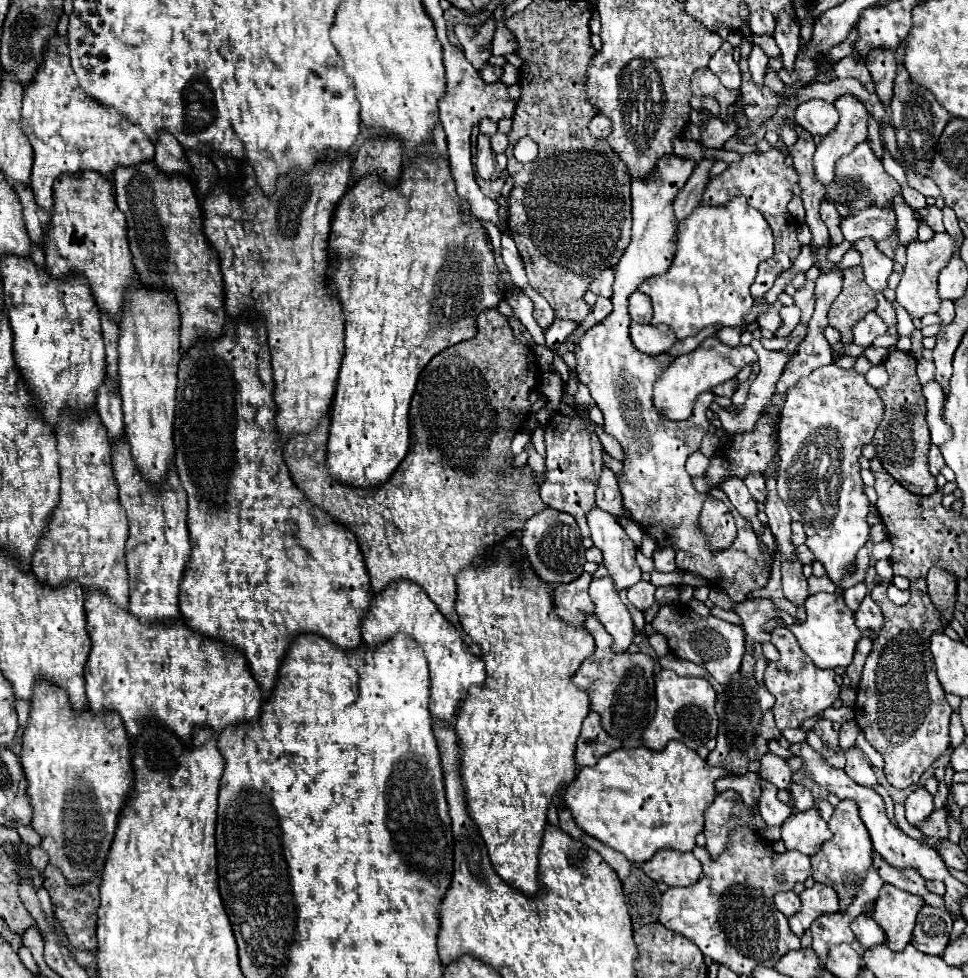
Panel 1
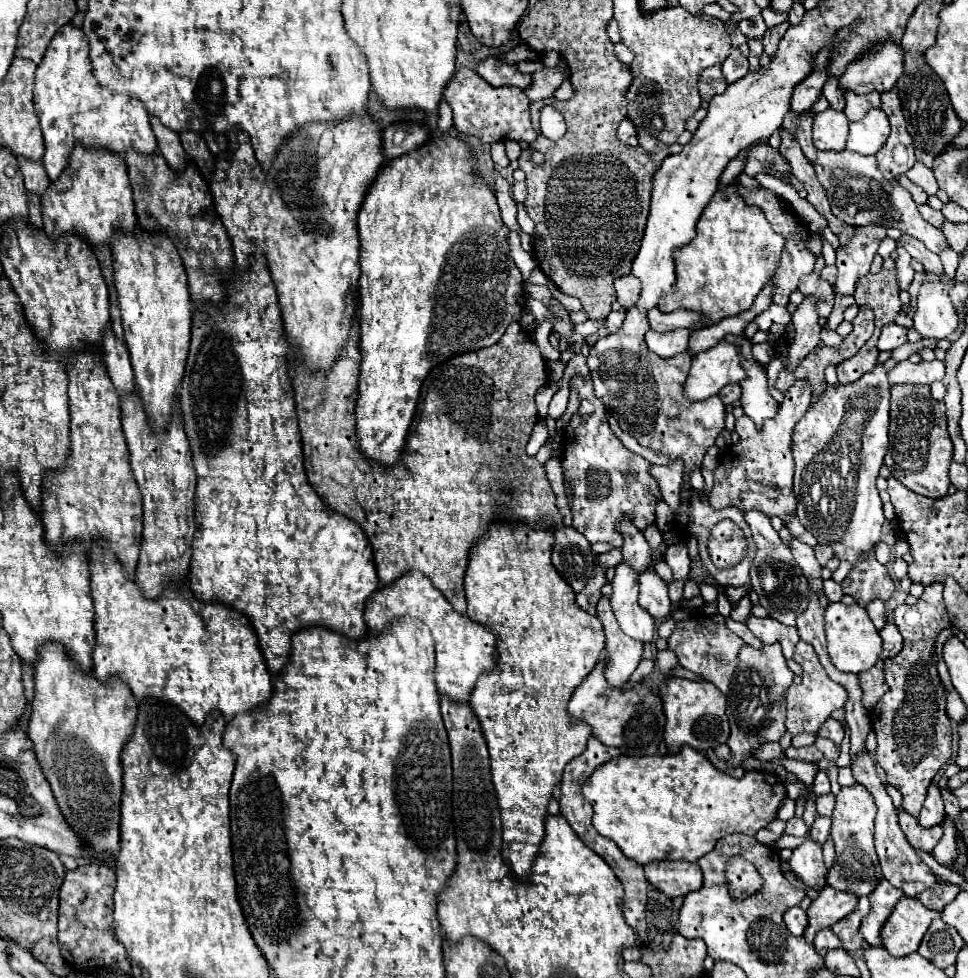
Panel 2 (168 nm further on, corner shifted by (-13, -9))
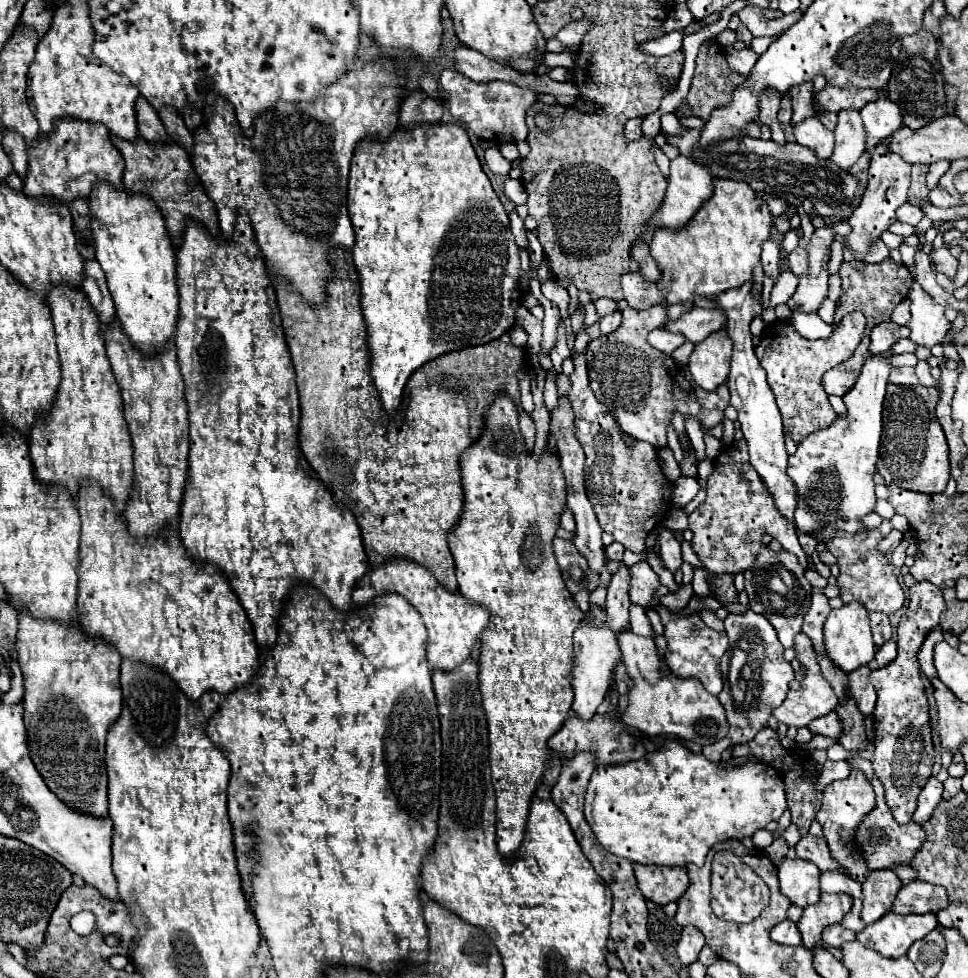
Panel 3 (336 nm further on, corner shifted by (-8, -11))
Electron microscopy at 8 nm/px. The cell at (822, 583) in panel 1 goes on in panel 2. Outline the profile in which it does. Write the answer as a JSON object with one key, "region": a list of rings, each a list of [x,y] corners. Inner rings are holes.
{"region":[[[833,579],[825,581],[825,587],[823,587],[823,591],[825,591],[825,595],[827,595],[827,599],[829,599],[829,601],[841,601],[841,597],[843,597],[841,585],[839,585],[839,583],[835,583]]]}

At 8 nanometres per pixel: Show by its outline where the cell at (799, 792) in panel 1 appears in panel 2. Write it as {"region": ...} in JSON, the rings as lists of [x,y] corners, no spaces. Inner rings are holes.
{"region":[[[817,815],[809,837],[811,837],[815,843],[823,845],[823,843],[827,841],[827,837],[829,837],[829,829],[831,829],[831,819],[829,819],[829,817],[819,817],[819,815]]]}

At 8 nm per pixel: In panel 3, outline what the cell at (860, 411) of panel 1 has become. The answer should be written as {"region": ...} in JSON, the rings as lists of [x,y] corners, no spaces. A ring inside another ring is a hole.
{"region":[[[872,355],[864,367],[860,377],[856,379],[854,387],[842,397],[846,405],[846,415],[838,415],[834,425],[828,425],[826,429],[818,429],[818,433],[810,433],[810,437],[804,437],[798,443],[798,449],[794,455],[790,455],[788,461],[788,475],[792,477],[796,489],[798,489],[798,509],[794,513],[796,527],[804,535],[812,535],[818,541],[832,541],[838,531],[866,531],[862,519],[874,511],[876,495],[874,495],[874,473],[876,473],[876,461],[878,461],[878,449],[880,449],[880,433],[882,433],[882,401],[888,385],[888,373],[890,373],[890,361],[886,361],[882,355]]]}

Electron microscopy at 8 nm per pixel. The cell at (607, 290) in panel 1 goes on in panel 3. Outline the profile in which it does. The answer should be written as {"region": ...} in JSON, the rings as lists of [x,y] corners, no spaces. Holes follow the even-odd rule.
{"region":[[[640,273],[622,275],[622,291],[626,303],[634,309],[648,309],[650,305],[666,301],[666,289],[658,291],[656,285],[646,287]]]}

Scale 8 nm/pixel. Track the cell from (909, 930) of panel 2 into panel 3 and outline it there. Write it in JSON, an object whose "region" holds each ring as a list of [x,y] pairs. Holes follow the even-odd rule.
{"region":[[[886,913],[874,925],[864,927],[856,933],[858,941],[868,949],[874,949],[882,957],[902,957],[908,953],[910,945],[926,933],[938,927],[936,915],[900,915],[900,913]]]}

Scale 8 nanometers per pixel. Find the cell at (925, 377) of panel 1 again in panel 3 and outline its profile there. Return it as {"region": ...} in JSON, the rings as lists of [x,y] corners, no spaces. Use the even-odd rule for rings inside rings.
{"region":[[[900,367],[890,371],[890,383],[894,385],[918,385],[918,377],[914,367]]]}

